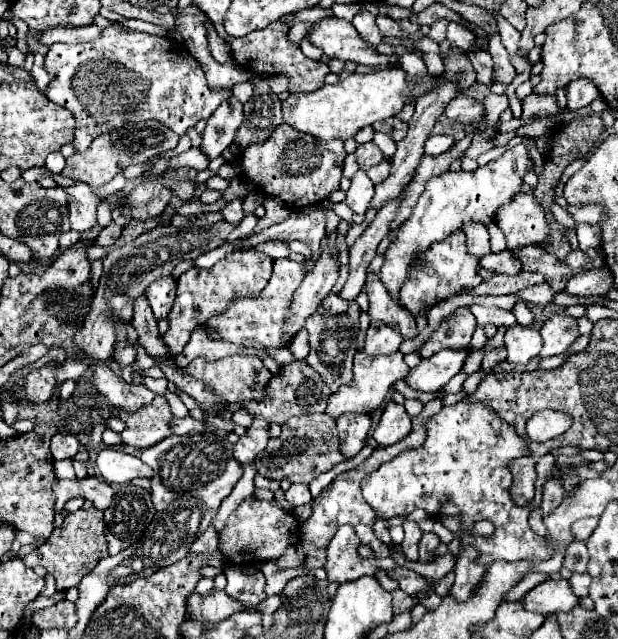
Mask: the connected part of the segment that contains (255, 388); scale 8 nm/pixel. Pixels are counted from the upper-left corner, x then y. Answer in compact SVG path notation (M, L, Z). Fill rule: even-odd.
M234 355L230 359L214 361L214 363L204 361L204 357L198 357L184 371L204 381L206 385L212 385L212 389L216 389L216 393L220 393L220 397L224 397L224 401L228 403L262 401L266 397L266 385L272 379L270 371L264 367L264 363L258 357L242 357L242 355Z

